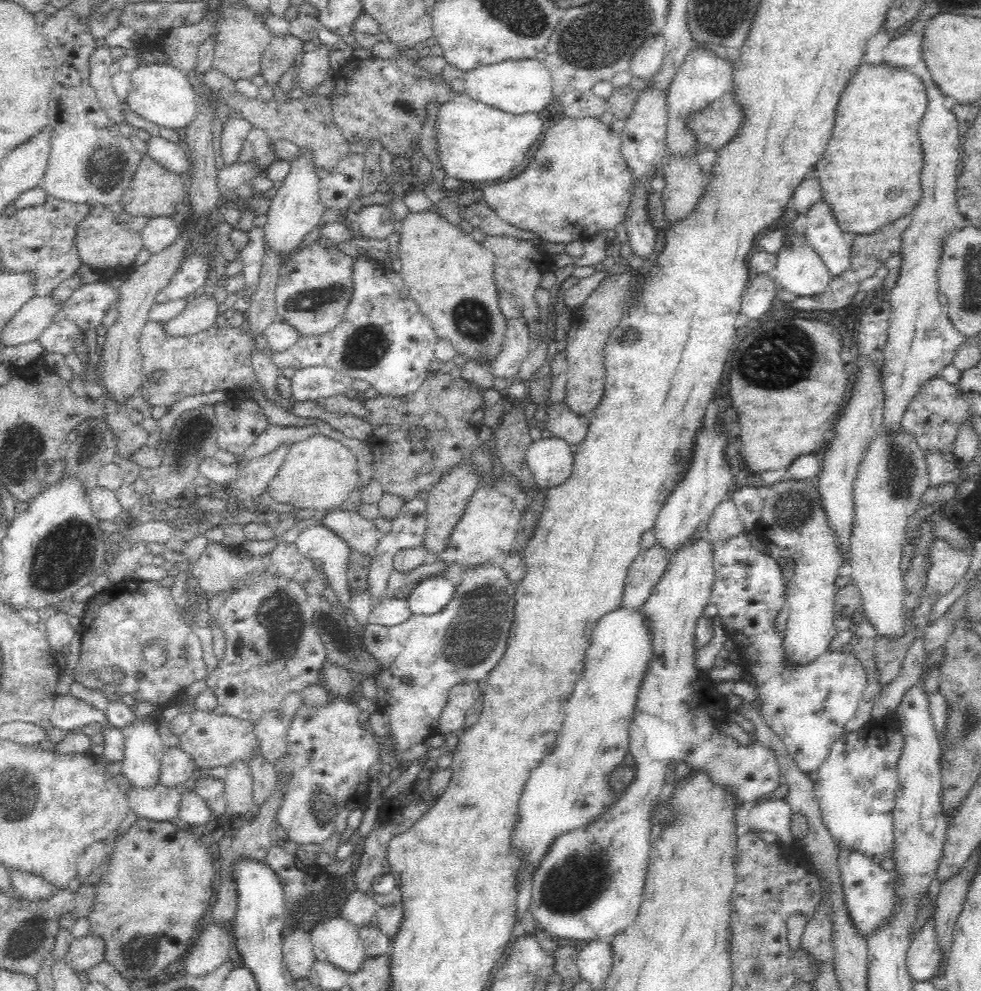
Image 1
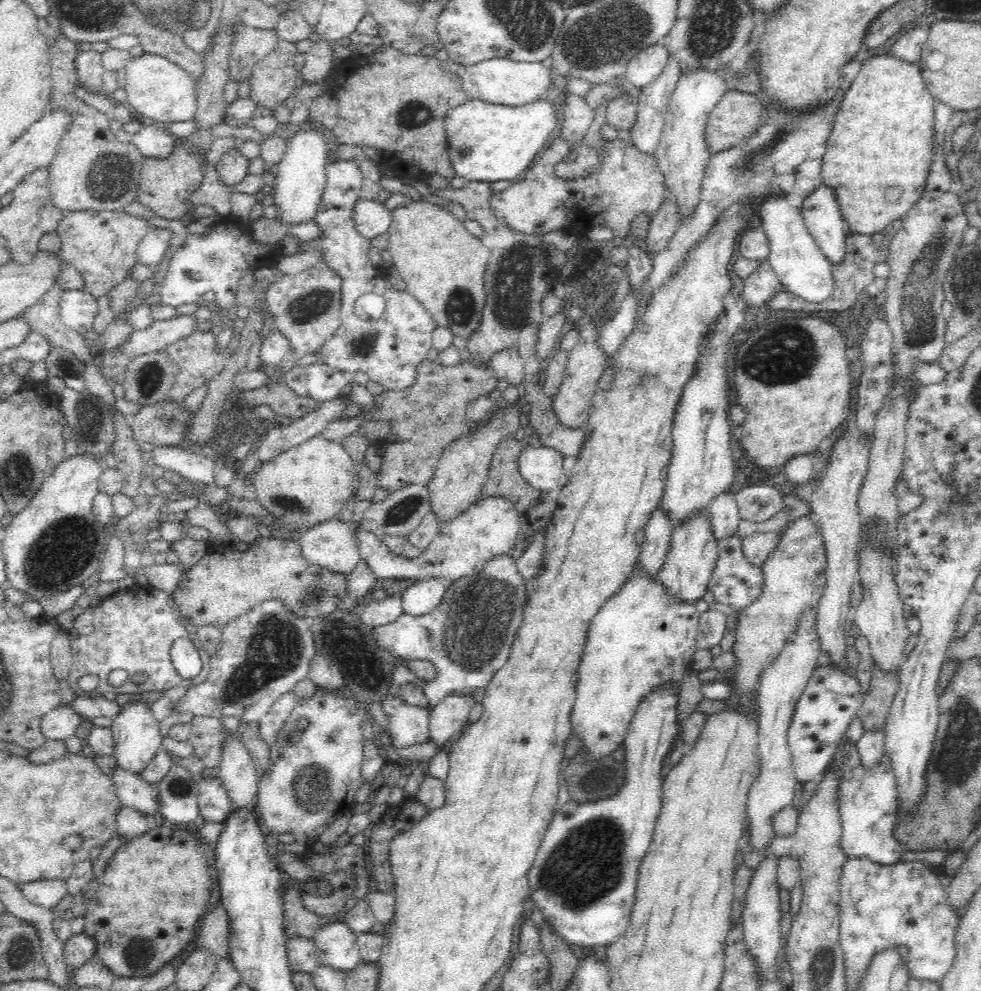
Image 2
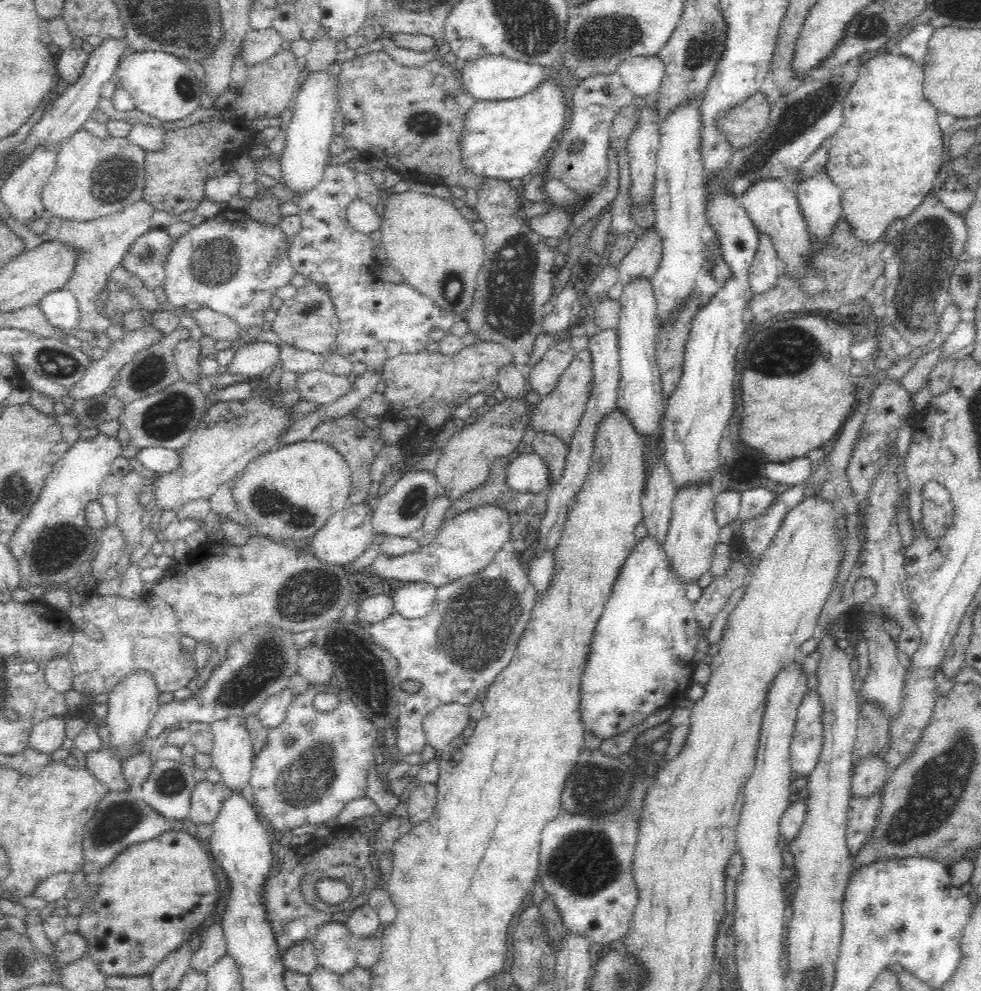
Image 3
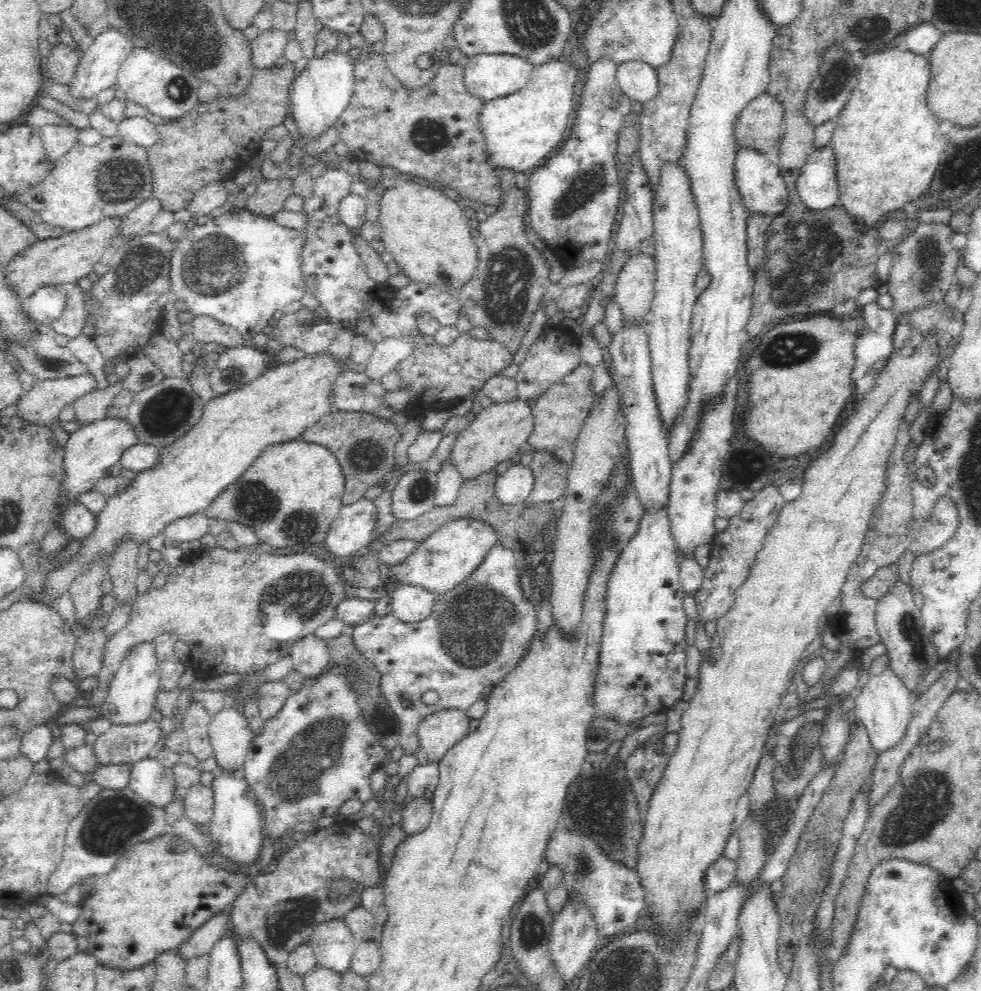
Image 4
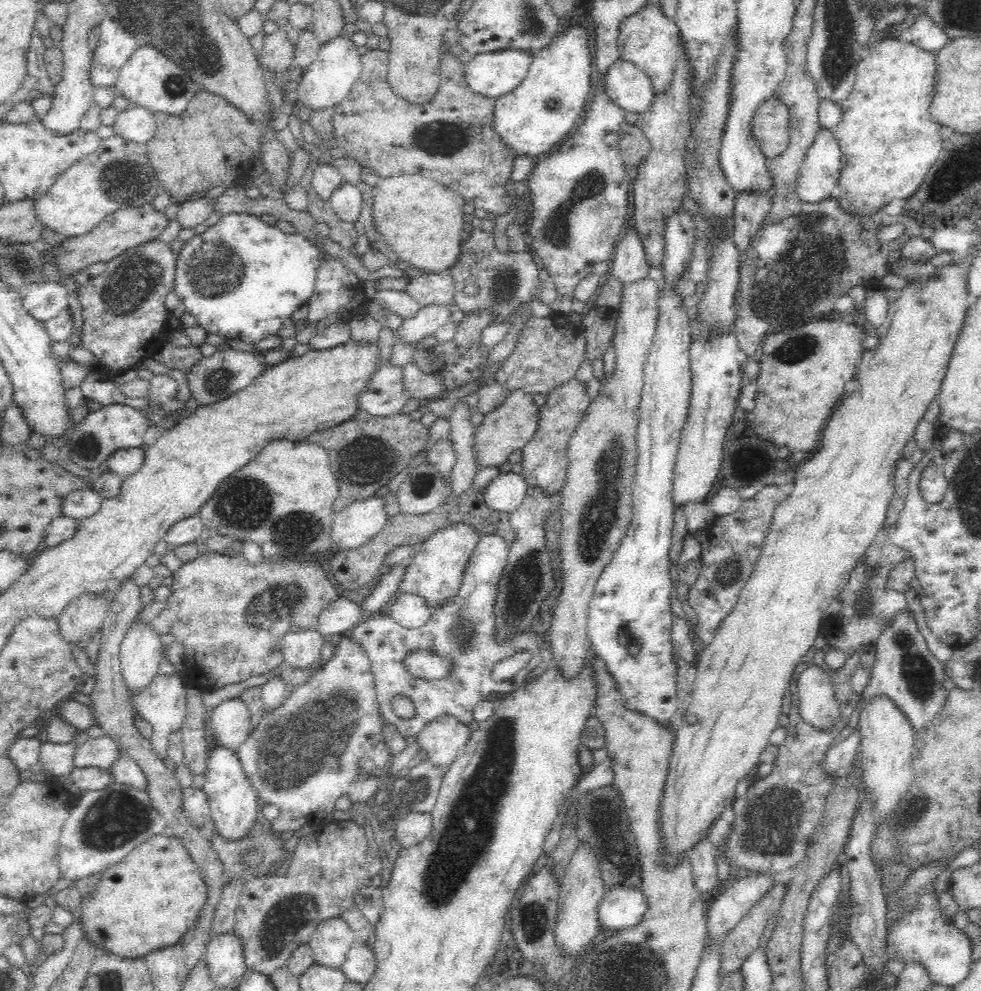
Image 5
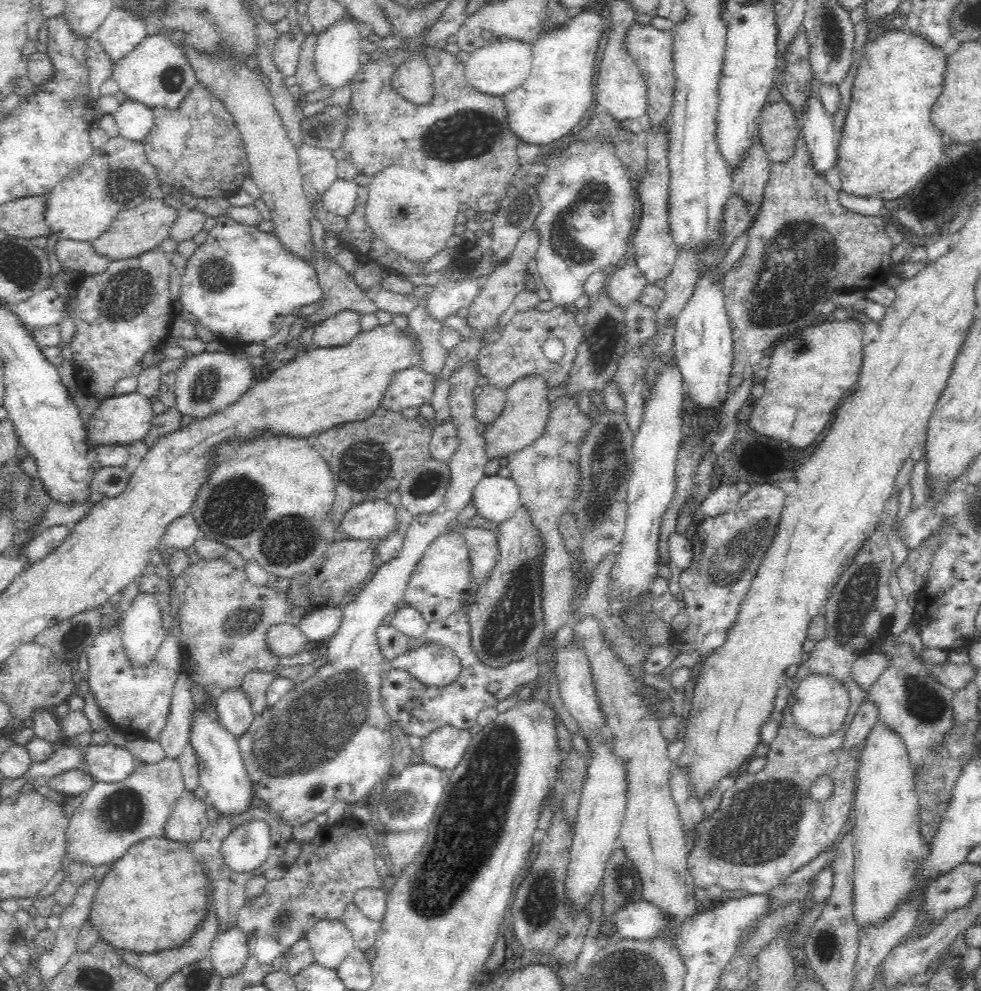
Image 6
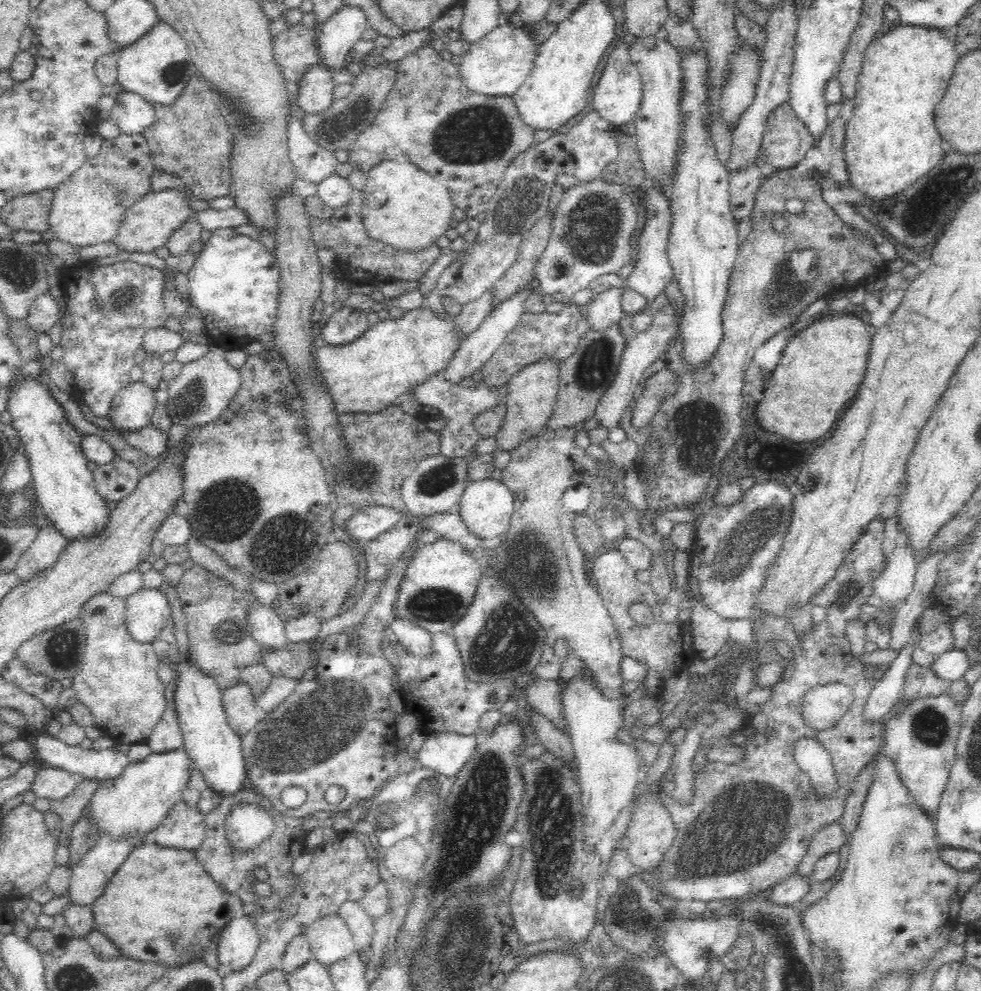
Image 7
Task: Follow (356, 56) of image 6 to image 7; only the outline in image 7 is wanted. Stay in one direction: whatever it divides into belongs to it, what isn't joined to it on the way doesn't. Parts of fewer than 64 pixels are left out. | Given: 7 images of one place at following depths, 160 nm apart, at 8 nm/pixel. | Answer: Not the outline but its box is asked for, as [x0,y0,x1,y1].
[315,5,367,74]

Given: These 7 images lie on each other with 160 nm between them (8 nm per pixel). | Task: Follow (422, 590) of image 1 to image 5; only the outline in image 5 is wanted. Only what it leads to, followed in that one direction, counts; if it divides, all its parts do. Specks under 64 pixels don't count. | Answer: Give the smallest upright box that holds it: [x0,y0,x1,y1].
[389,593,432,627]

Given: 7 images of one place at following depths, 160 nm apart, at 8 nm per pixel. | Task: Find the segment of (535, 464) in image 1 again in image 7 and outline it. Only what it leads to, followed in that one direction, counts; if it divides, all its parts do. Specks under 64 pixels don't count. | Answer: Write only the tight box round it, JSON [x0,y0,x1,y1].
[459,477,514,539]

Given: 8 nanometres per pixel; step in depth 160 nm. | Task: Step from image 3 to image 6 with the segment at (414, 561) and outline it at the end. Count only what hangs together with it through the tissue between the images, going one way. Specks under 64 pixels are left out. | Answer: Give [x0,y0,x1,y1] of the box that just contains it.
[403,531,470,622]

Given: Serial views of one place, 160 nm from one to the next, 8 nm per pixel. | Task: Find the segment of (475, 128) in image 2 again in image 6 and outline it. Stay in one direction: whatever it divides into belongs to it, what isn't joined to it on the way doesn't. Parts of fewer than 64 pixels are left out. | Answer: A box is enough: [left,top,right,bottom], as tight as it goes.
[502,4,603,146]

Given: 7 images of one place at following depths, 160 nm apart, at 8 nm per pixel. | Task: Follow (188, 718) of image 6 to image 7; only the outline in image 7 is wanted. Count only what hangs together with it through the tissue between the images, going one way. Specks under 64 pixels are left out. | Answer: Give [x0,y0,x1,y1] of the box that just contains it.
[145,699,184,753]

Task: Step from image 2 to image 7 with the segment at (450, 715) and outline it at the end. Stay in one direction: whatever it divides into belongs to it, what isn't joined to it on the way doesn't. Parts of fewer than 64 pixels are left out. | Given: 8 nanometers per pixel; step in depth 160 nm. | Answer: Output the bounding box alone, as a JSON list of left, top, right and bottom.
[415,731,480,777]

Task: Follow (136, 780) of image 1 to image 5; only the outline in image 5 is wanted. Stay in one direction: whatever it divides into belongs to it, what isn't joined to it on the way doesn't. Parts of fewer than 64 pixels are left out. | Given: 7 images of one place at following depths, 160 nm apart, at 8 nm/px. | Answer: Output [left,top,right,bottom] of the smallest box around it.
[119,620,162,700]

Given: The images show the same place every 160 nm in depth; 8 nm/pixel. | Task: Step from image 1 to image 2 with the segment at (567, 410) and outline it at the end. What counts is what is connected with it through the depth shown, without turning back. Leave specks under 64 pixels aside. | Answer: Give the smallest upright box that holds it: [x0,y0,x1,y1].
[526,378,586,457]

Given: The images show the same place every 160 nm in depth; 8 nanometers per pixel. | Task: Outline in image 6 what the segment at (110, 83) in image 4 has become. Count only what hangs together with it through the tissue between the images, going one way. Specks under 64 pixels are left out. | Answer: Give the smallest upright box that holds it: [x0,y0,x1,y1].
[96,7,147,67]

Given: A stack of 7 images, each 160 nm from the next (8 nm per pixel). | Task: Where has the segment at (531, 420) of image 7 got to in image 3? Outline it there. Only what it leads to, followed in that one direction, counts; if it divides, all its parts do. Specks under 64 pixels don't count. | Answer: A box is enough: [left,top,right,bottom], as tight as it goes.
[433,398,530,503]

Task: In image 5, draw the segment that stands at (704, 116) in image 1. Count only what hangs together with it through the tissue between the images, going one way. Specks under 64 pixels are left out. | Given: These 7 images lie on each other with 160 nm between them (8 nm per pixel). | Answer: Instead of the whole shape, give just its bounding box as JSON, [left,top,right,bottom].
[751,96,789,158]

